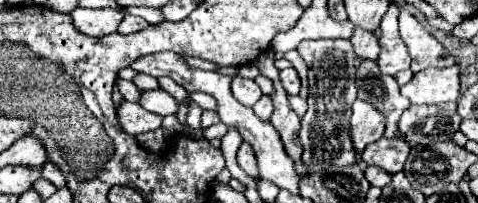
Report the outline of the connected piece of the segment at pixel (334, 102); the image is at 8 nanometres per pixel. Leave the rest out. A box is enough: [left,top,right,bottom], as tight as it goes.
[297,39,357,173]

